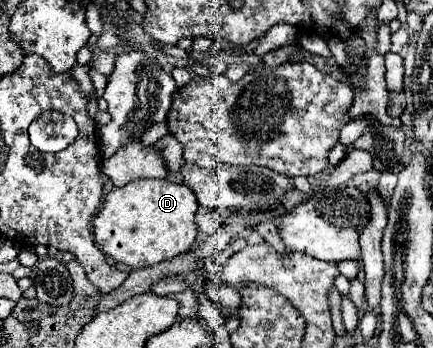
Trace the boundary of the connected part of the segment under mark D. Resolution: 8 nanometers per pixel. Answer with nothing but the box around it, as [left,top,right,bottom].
[93,179,197,269]

